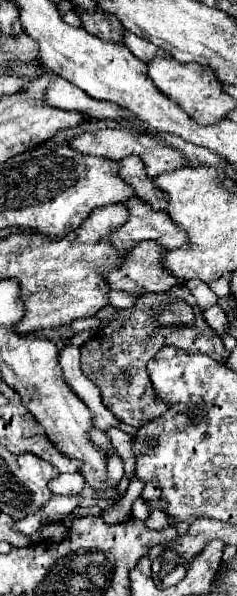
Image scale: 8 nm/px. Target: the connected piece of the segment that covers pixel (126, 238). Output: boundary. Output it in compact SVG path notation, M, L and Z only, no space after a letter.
M137 196L129 198L125 204L129 208L129 220L111 234L111 242L119 248L131 250L143 240L153 240L169 250L185 248L185 244L189 244L185 230L181 230L167 212L153 210Z

